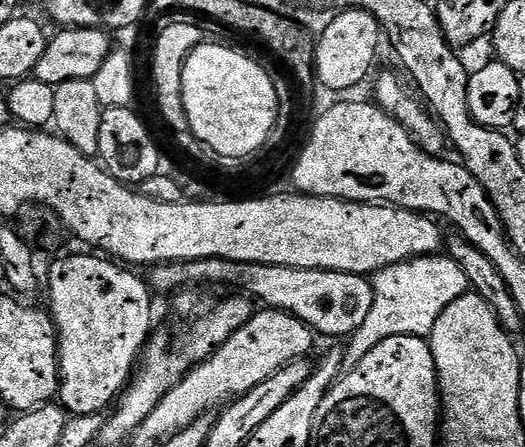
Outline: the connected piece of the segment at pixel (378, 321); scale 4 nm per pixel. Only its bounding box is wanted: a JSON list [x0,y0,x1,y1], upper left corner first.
[343,255,465,368]

